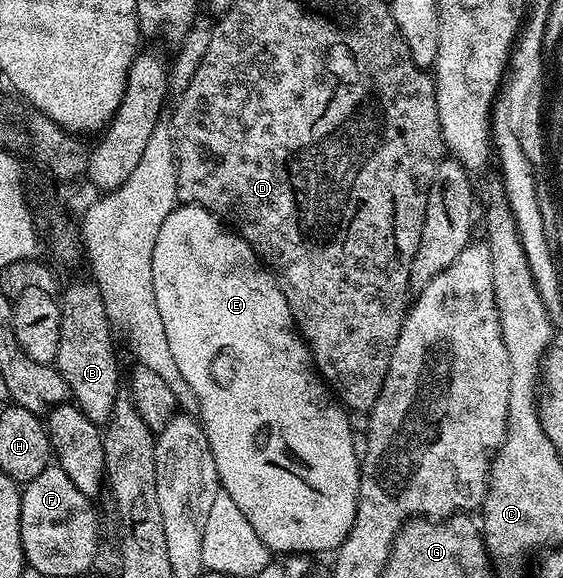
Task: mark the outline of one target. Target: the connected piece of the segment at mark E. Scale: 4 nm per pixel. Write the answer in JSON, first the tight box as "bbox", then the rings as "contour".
{"bbox":[153,204,361,556],"contour":[[[179,204],[172,214],[165,216],[165,224],[161,224],[161,232],[157,232],[157,244],[153,244],[153,292],[157,296],[157,312],[161,312],[161,324],[165,324],[165,336],[169,340],[169,349],[173,351],[173,360],[181,376],[185,376],[189,388],[197,392],[197,417],[209,440],[213,460],[217,464],[222,493],[231,497],[233,504],[237,504],[237,508],[245,516],[245,520],[249,520],[253,532],[257,532],[257,536],[267,545],[267,549],[276,555],[300,553],[312,556],[311,554],[317,553],[318,550],[338,550],[355,519],[355,505],[359,499],[361,454],[358,449],[355,451],[355,434],[351,431],[350,420],[347,419],[348,411],[336,401],[327,383],[320,378],[319,371],[315,369],[311,349],[300,338],[299,331],[295,328],[289,304],[275,280],[275,275],[259,261],[251,245],[224,225],[216,215],[210,214],[200,206]]]}

